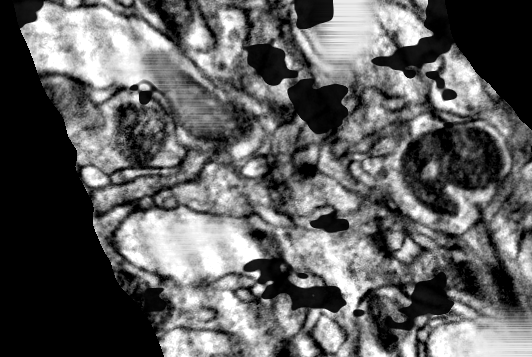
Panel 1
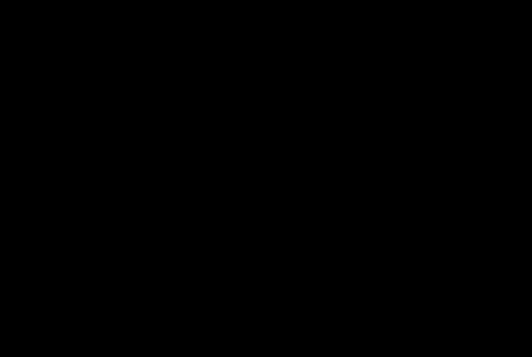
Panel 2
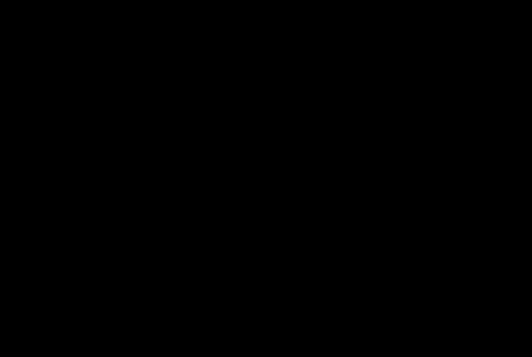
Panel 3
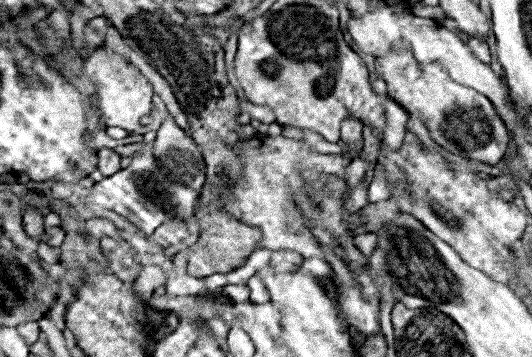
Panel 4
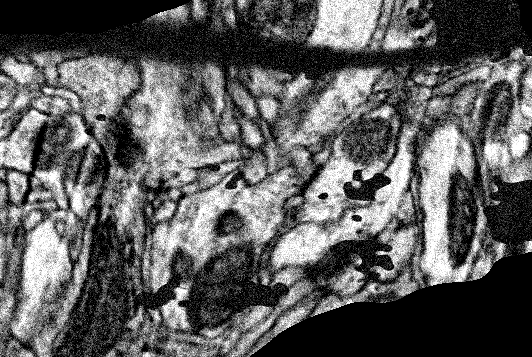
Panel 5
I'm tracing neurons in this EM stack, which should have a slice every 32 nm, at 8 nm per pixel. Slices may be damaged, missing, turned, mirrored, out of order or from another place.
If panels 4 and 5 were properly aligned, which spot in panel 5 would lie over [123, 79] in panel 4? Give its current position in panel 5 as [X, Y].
[45, 301]

